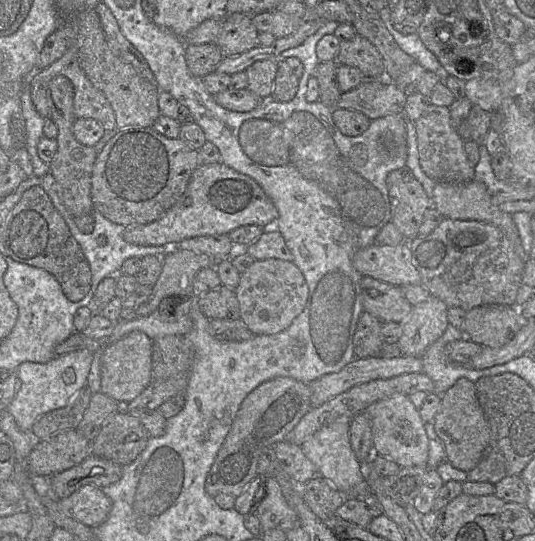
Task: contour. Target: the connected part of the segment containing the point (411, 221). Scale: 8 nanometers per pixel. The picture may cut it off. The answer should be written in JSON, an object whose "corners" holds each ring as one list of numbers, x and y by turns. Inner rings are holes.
{"corners":[[415,178,389,186,391,222,404,236,411,240,418,236,425,212,432,206,432,199]]}

